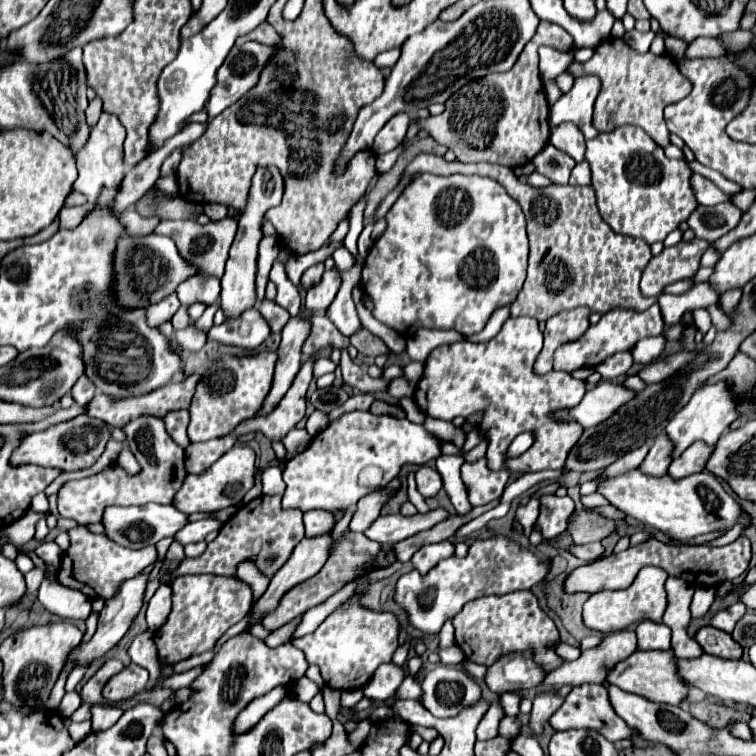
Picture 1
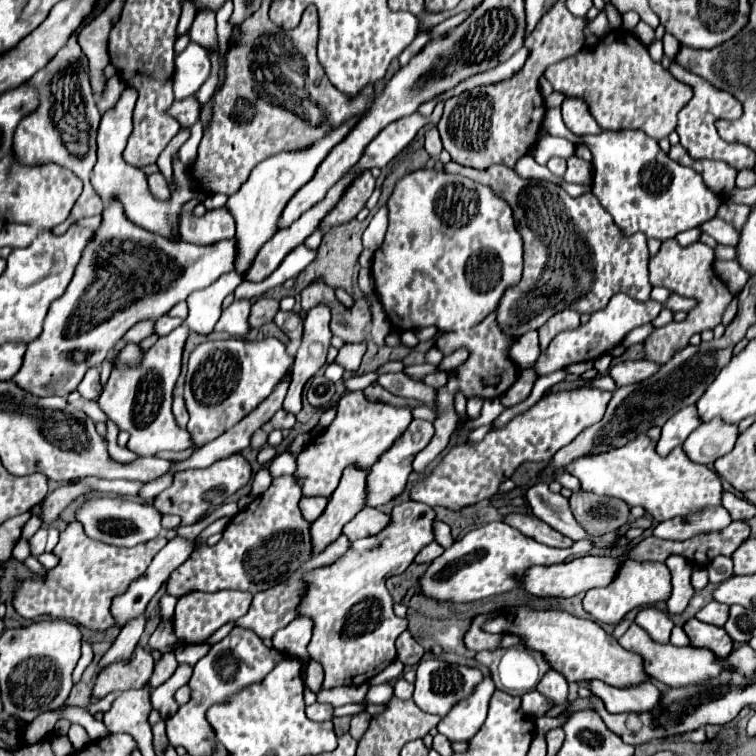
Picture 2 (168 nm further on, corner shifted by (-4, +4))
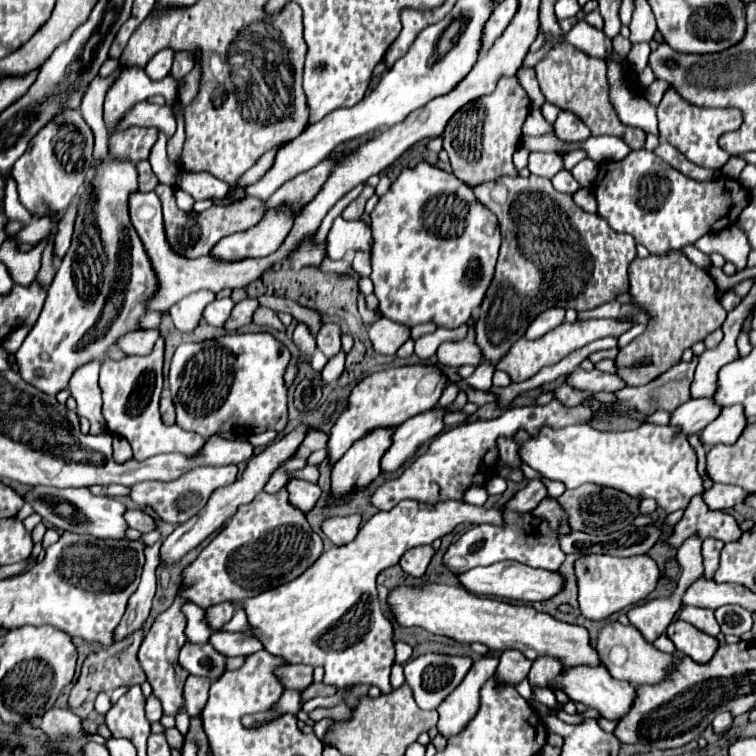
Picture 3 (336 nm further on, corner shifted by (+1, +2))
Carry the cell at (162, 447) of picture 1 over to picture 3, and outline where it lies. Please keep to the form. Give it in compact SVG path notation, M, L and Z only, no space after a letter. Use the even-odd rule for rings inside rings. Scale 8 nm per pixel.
M158 338L152 352L146 356L124 356L122 360L106 358L100 368L100 388L102 388L102 416L106 420L108 432L122 436L130 442L133 458L138 461L164 452L178 452L184 456L196 456L206 438L186 432L182 428L166 426L160 420L158 400L162 392L162 360L164 360L164 340Z

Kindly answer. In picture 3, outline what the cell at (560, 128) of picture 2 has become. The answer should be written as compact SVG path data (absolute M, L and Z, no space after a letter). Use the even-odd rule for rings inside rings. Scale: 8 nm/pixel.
M634 150L624 160L606 162L600 166L598 184L594 190L598 214L612 230L630 234L638 244L644 244L650 254L666 254L694 244L708 232L718 232L734 224L730 210L740 202L740 212L750 202L750 192L734 178L720 176L708 182L698 182L662 162L654 152Z

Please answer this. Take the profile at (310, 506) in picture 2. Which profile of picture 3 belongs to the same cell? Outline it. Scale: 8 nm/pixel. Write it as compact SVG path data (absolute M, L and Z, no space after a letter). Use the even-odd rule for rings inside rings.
M294 478L294 480L290 480L286 484L286 488L288 488L288 494L290 494L290 502L296 508L300 508L302 512L312 510L314 504L316 504L316 500L320 498L318 484L312 484L312 482L306 482L306 480Z

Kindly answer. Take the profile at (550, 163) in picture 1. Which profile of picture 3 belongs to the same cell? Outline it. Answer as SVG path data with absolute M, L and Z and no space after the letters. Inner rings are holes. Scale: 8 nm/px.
M532 152L528 158L528 170L534 176L554 178L560 170L564 170L564 162L556 152Z

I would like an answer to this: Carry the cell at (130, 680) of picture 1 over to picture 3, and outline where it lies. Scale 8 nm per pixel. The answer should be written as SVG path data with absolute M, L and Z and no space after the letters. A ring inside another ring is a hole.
M142 630L138 632L132 632L130 636L114 642L112 646L108 648L102 648L100 652L94 652L94 654L88 654L84 664L82 664L82 672L74 684L74 688L70 690L70 698L68 698L68 706L70 708L76 708L80 706L88 696L96 696L100 692L112 692L114 688L118 686L134 686L134 684L142 684L146 682L146 676L142 674L142 668L138 664L138 648L142 644Z

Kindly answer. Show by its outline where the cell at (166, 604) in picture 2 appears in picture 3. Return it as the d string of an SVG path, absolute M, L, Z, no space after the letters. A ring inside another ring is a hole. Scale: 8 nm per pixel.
M186 604L186 618L188 622L185 629L187 640L194 644L205 644L212 634L208 622L206 622L206 610L200 610L196 604Z

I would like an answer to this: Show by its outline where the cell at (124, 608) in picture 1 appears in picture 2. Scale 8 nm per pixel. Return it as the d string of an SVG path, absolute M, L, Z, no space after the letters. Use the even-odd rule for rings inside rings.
M179 536L167 542L167 546L153 558L149 568L131 582L127 592L113 598L111 614L115 616L115 628L121 628L123 622L129 622L131 618L137 618L139 614L145 612L149 600L155 596L161 584L179 564L183 564L189 558L195 546L197 546L195 540L189 542Z

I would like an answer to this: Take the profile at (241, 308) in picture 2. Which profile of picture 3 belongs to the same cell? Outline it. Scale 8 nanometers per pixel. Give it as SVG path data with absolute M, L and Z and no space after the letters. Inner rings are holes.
M230 298L214 300L212 304L208 304L208 306L206 306L206 310L204 310L202 318L204 318L208 324L212 324L212 326L222 328L222 326L224 326L224 322L228 320L230 310L232 310L232 308L234 308L234 302L232 302Z

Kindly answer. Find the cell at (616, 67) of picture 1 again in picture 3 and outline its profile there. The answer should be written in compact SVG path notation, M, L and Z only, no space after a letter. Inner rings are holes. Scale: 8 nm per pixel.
M558 44L554 46L536 66L536 80L540 84L540 90L544 98L552 104L556 104L560 110L574 112L592 132L592 136L616 136L622 138L632 150L640 150L644 146L646 132L640 128L624 126L610 100L608 100L608 80L606 80L606 62L598 58L590 58L578 48L570 44Z

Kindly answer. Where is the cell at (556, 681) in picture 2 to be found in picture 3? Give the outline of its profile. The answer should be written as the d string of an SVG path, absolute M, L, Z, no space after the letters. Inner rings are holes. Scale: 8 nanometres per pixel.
M540 656L538 660L532 662L528 680L534 686L548 686L562 670L562 662L552 656Z

